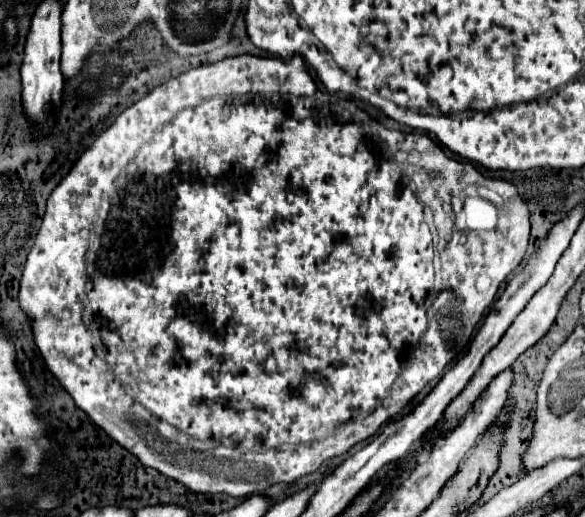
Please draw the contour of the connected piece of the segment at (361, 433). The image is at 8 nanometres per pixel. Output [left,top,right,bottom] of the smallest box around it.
[19,55,529,497]

